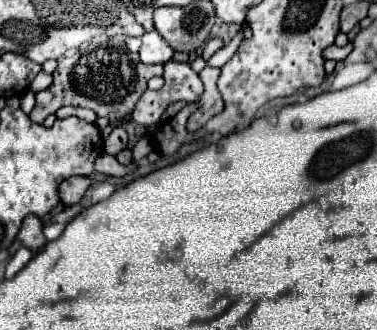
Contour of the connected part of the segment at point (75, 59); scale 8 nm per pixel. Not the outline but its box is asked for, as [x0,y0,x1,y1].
[30,39,164,123]

